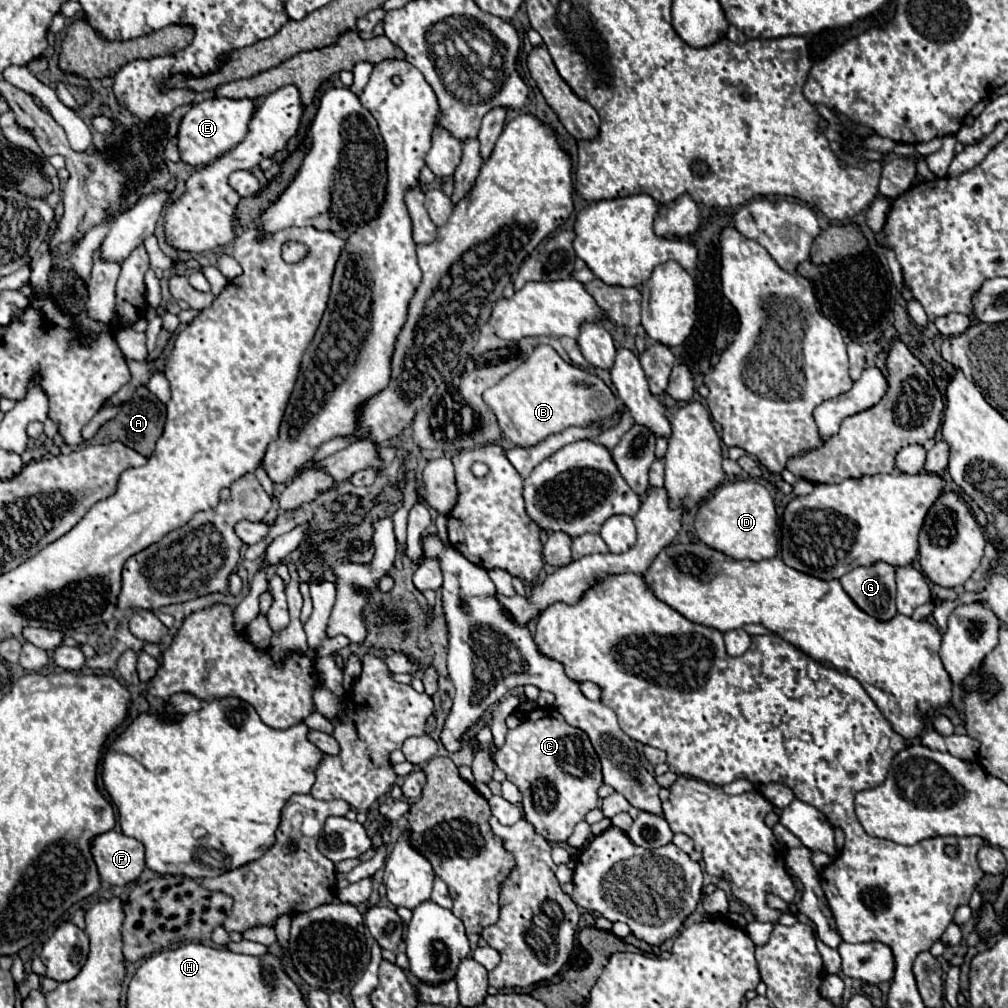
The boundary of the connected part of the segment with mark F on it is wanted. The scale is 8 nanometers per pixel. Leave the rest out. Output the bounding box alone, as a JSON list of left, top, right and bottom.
[94,831,146,885]

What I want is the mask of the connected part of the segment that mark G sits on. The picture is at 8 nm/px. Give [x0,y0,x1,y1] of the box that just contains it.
[840,563,896,623]

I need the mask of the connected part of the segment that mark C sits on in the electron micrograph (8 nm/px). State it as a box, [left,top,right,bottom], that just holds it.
[494,707,602,843]

